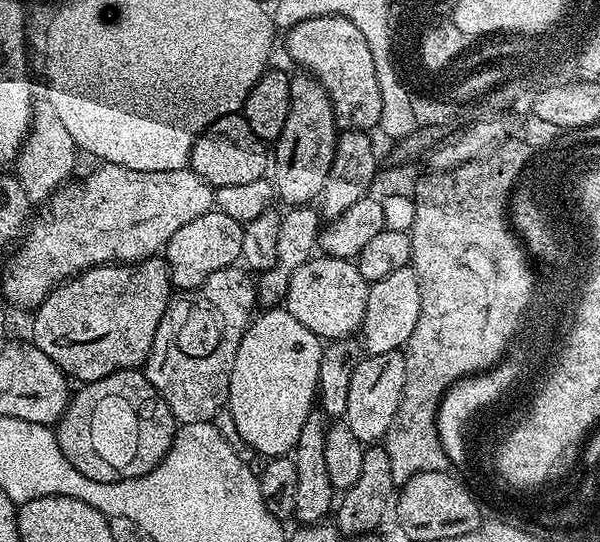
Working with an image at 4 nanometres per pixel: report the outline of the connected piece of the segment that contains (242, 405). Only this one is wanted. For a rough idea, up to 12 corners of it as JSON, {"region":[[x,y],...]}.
{"region":[[284,309],[238,342],[228,409],[286,457],[315,410],[324,343]]}

